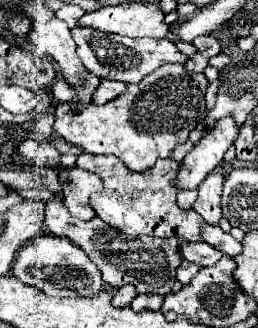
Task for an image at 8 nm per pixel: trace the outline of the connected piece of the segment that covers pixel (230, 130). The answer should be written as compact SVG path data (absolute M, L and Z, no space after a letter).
M225 117L203 135L203 139L195 145L195 149L181 161L181 169L177 175L179 189L197 189L201 181L221 163L225 151L237 139L239 127L233 117Z

